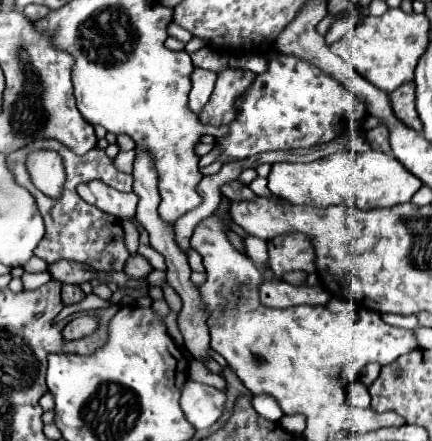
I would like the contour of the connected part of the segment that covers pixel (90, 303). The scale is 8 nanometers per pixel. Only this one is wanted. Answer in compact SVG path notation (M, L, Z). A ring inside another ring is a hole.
M90 293L77 304L64 307L62 311L56 316L56 319L60 321L76 312L98 310L104 309L106 307L108 307L108 301L99 298L94 293Z

